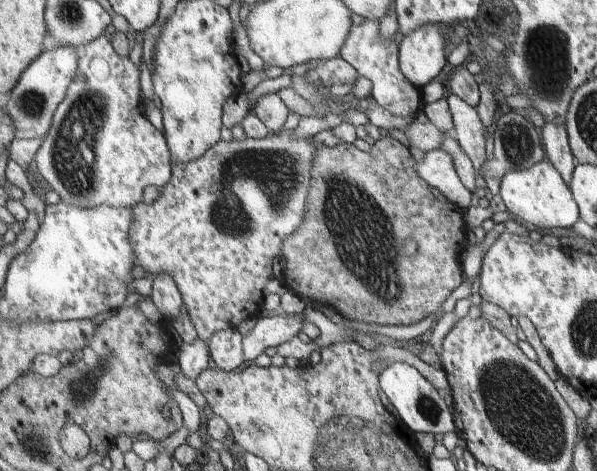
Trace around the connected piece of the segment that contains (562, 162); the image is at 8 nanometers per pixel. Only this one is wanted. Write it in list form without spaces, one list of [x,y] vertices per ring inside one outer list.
[[[546,122],[541,133],[545,159],[555,165],[566,181],[571,181],[577,164],[568,142],[568,133],[563,125]]]

